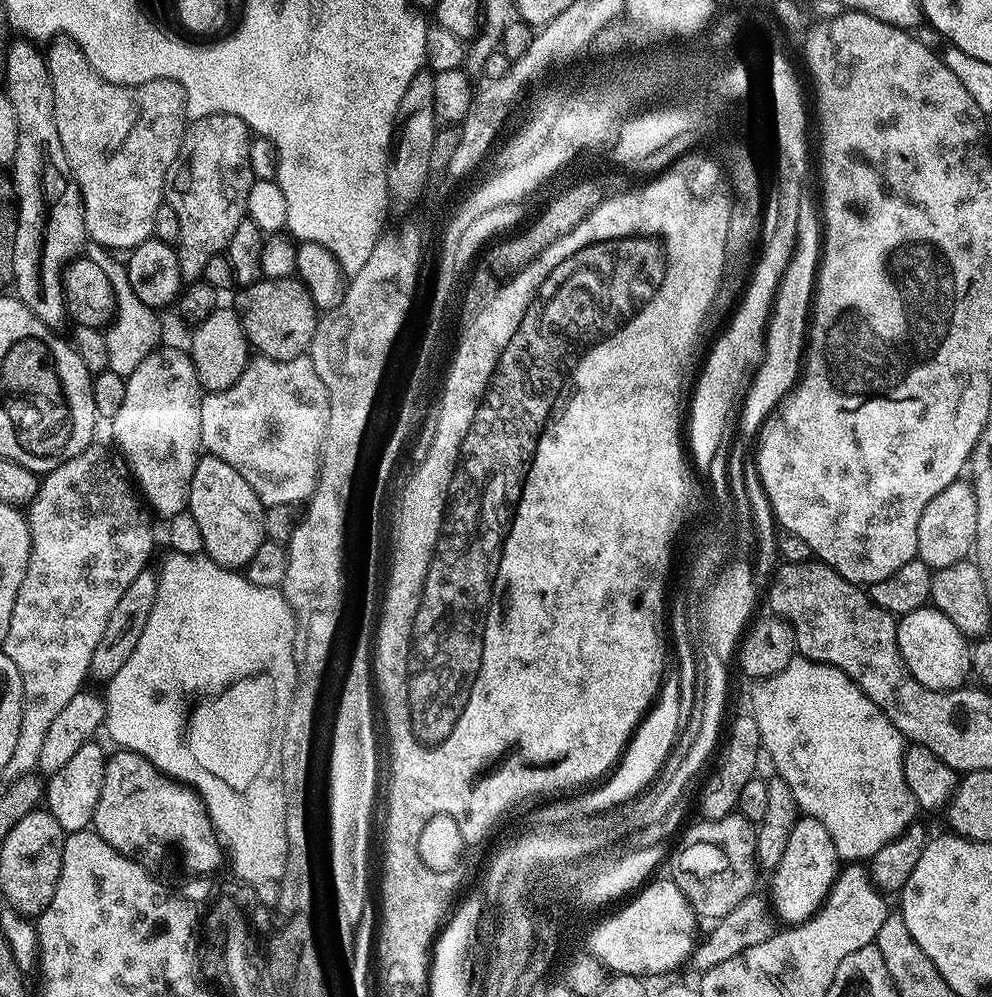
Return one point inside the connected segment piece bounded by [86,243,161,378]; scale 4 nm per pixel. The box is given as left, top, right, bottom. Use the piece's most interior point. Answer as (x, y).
(133, 333)

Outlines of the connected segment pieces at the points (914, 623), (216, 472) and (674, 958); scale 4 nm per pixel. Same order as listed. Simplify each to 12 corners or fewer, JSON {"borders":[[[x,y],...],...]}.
{"borders":[[[925,606],[899,617],[904,665],[935,692],[965,687],[970,640]],[[197,459],[186,511],[203,555],[229,570],[262,543],[253,490],[234,466]],[[671,878],[645,883],[588,932],[609,973],[672,972],[698,917]]]}

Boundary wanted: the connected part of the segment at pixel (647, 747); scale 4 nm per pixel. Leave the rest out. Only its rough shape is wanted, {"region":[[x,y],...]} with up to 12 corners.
{"region":[[667,669],[606,784],[575,811],[605,808],[659,777],[675,749],[680,674]]}

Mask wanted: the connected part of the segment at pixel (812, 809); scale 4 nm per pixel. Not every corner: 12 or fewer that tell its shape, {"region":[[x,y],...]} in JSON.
{"region":[[801,655],[750,712],[841,861],[917,819],[902,733]]}

